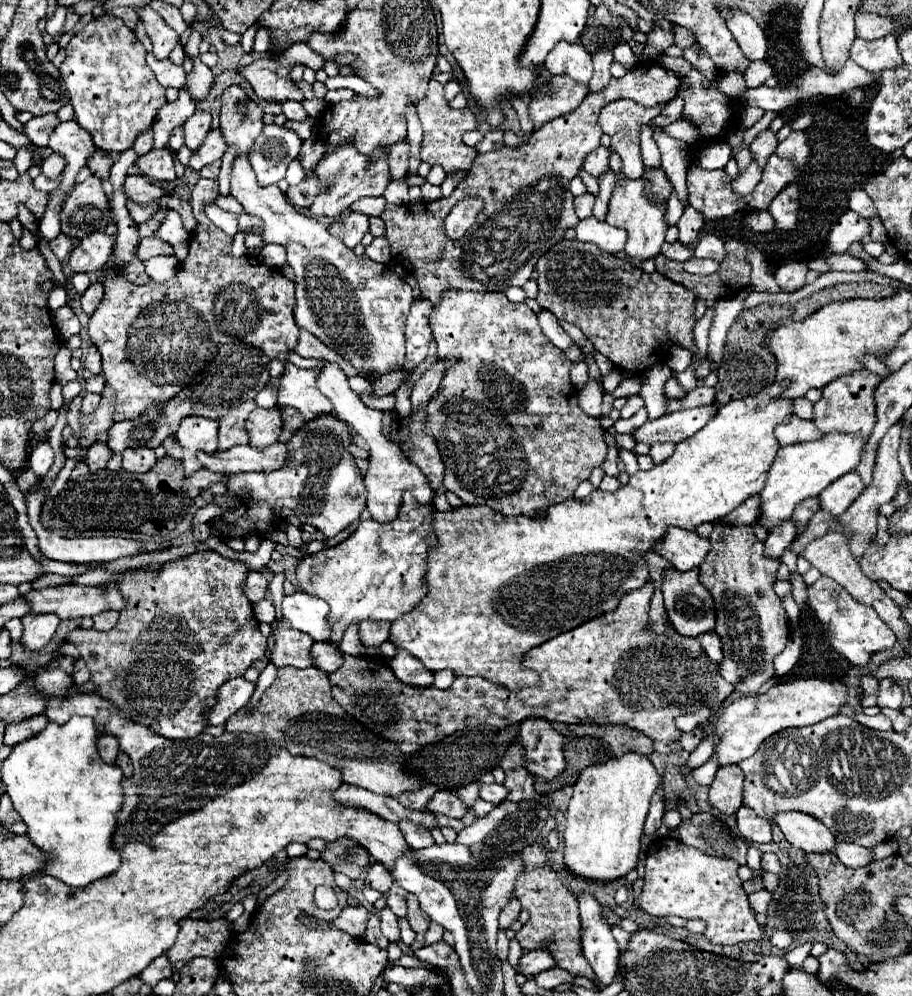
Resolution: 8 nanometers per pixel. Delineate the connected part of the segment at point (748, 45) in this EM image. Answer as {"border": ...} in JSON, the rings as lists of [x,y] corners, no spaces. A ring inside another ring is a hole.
{"border":[[[732,6],[728,10],[726,24],[748,60],[764,60],[766,58],[768,38],[764,34],[764,30],[760,26],[756,26],[756,20],[752,16],[748,16],[748,12],[744,12],[738,6]]]}

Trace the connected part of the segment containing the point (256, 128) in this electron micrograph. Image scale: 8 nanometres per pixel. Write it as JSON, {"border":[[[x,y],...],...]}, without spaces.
{"border":[[[228,86],[220,106],[220,134],[226,146],[236,150],[236,156],[250,156],[256,136],[264,128],[264,110],[248,98],[242,86]]]}

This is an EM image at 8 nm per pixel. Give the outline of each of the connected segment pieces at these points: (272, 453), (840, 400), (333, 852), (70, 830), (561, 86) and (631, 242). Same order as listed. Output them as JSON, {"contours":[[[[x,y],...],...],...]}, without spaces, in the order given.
{"contours":[[[[280,442],[264,450],[252,448],[250,444],[246,444],[246,446],[236,446],[224,452],[218,450],[212,456],[208,456],[206,452],[200,452],[198,460],[202,468],[216,474],[230,476],[240,472],[272,472],[284,464],[286,452],[288,452],[286,444],[280,444]]],[[[860,370],[852,372],[852,376],[838,376],[832,384],[822,388],[822,398],[814,402],[814,418],[812,422],[822,434],[828,432],[848,432],[862,438],[868,438],[874,424],[876,424],[876,410],[874,410],[874,388],[880,384],[880,376]]],[[[340,838],[326,844],[326,850],[322,852],[322,858],[326,864],[332,866],[334,872],[342,872],[348,878],[356,880],[364,874],[366,866],[370,864],[370,854],[364,846],[356,844],[352,838]]],[[[72,716],[72,720],[62,726],[48,722],[48,728],[44,728],[40,736],[32,736],[32,740],[12,746],[12,752],[2,764],[2,782],[14,802],[16,812],[28,826],[26,834],[46,854],[46,866],[40,870],[60,878],[70,886],[86,886],[108,876],[120,866],[120,854],[112,848],[112,832],[118,810],[124,802],[124,772],[120,766],[100,760],[96,748],[100,736],[102,732],[96,730],[92,720],[84,716]]],[[[550,76],[546,86],[536,90],[528,102],[528,114],[534,128],[540,128],[548,120],[572,112],[586,94],[588,86],[576,84],[568,76]]],[[[612,152],[612,156],[610,156],[610,168],[616,172],[618,182],[616,182],[614,194],[610,198],[610,208],[608,208],[606,222],[610,226],[624,228],[628,232],[628,240],[626,240],[624,252],[628,254],[628,258],[630,258],[632,264],[642,264],[644,260],[654,258],[660,252],[660,246],[664,244],[664,234],[666,234],[666,228],[668,228],[666,222],[664,222],[666,208],[658,208],[658,206],[650,204],[648,198],[646,198],[646,192],[644,192],[644,180],[642,178],[638,178],[638,180],[626,180],[626,178],[622,178],[620,166],[622,166],[620,156],[616,152]]]]}

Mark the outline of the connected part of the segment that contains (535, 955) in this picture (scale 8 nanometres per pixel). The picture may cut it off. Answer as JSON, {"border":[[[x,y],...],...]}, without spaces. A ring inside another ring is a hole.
{"border":[[[530,950],[518,962],[518,970],[524,976],[534,976],[534,974],[538,974],[542,970],[552,968],[552,966],[554,966],[554,960],[552,960],[550,952],[546,952],[546,950]]]}

